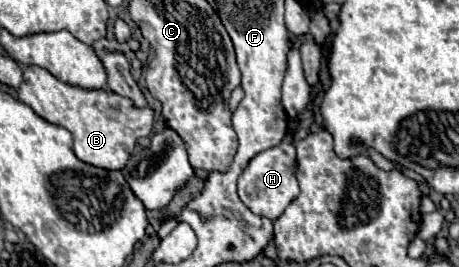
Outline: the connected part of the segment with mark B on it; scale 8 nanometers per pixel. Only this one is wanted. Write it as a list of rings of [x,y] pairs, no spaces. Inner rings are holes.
[[[26,66],[24,80],[18,88],[18,98],[30,106],[38,116],[44,120],[64,126],[74,136],[74,154],[92,166],[106,168],[106,170],[122,170],[126,160],[132,156],[136,140],[140,136],[148,136],[152,132],[152,112],[150,108],[134,108],[130,100],[102,90],[84,90],[70,84],[60,82],[48,70],[40,66]],[[108,108],[116,108],[116,118],[104,118]]]

